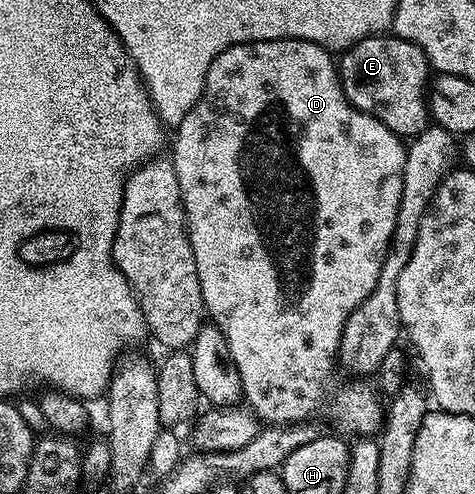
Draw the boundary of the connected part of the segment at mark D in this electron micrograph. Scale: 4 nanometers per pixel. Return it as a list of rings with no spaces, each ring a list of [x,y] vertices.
[[[252,40],[250,44],[240,44],[239,46],[231,46],[227,50],[223,50],[223,54],[216,56],[207,70],[205,89],[199,98],[199,102],[191,110],[191,114],[187,114],[187,118],[183,118],[183,122],[176,125],[175,132],[177,132],[177,137],[174,140],[172,137],[171,140],[171,148],[173,144],[171,159],[175,174],[179,178],[181,201],[185,206],[185,226],[189,229],[191,250],[195,254],[195,266],[197,267],[199,282],[203,290],[205,311],[208,319],[212,323],[219,325],[223,330],[223,338],[227,338],[227,346],[231,350],[231,358],[235,358],[235,366],[239,366],[239,378],[243,382],[243,390],[245,391],[244,403],[252,408],[254,414],[269,426],[284,426],[286,424],[299,424],[308,421],[310,418],[316,417],[313,415],[316,414],[317,407],[320,406],[321,399],[325,396],[325,387],[328,386],[329,379],[333,376],[333,367],[335,369],[338,367],[337,351],[341,346],[341,331],[347,322],[347,318],[360,306],[363,298],[367,298],[367,294],[371,294],[371,290],[375,290],[375,282],[379,282],[379,270],[383,266],[387,248],[391,242],[391,236],[397,225],[399,198],[403,194],[403,162],[405,161],[406,145],[403,143],[402,137],[395,135],[387,126],[383,126],[381,120],[377,120],[371,114],[359,111],[349,101],[341,85],[341,77],[337,75],[337,64],[329,49],[306,40]]]

